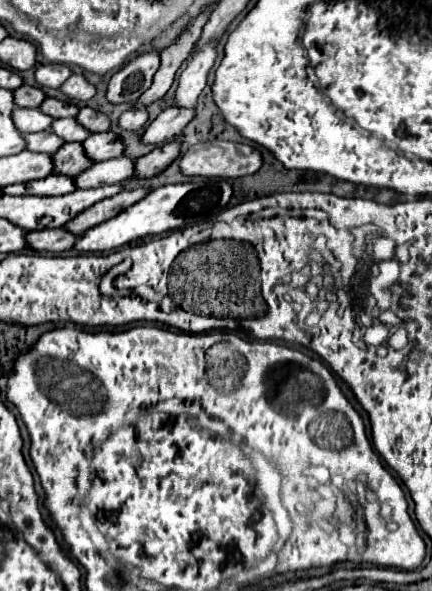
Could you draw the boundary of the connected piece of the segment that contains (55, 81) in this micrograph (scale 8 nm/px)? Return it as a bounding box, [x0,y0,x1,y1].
[35,63,71,89]

